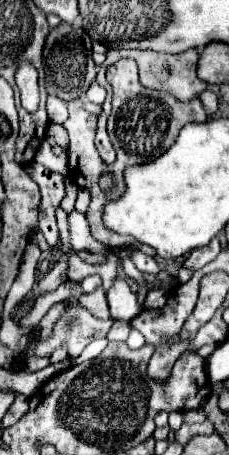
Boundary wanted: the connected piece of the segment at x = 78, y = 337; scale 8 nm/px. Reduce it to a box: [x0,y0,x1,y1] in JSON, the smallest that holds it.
[36,304,112,358]

